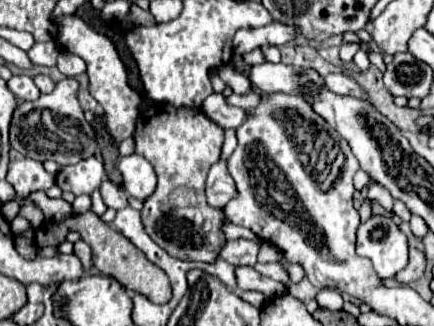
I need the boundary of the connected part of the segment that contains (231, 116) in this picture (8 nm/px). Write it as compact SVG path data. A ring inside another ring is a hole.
M210 94L204 100L202 110L210 120L214 120L224 130L226 128L238 128L240 122L244 122L244 118L248 116L248 110L230 106L222 94Z

